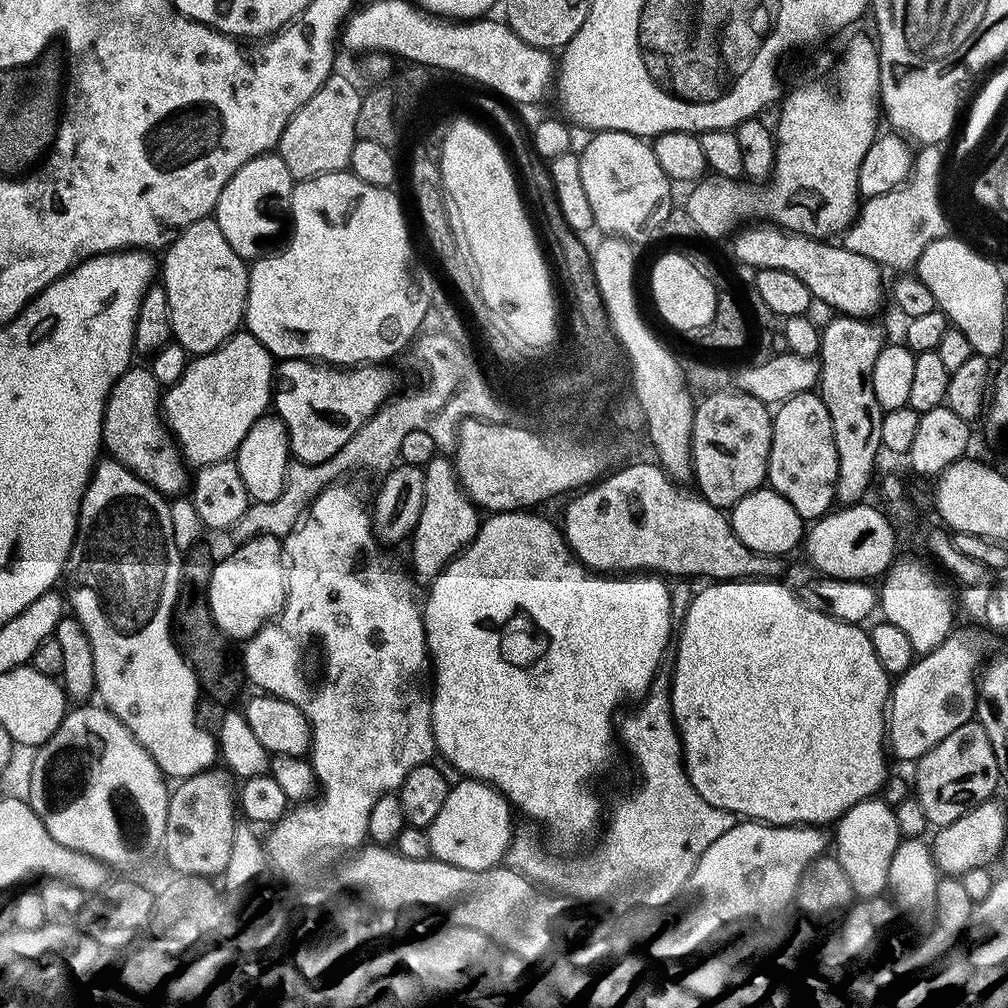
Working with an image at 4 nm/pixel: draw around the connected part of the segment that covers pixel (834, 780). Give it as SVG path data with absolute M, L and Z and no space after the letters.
M759 578L708 582L689 602L688 613L684 616L684 629L678 632L678 658L672 678L672 714L680 734L687 776L694 790L711 807L721 808L736 816L738 814L740 816L737 817L752 822L767 822L777 826L831 825L839 821L858 801L873 799L888 776L886 709L890 699L890 677L874 652L871 635L861 625L835 620L806 606L806 602L793 589L791 592L780 583L784 582Z

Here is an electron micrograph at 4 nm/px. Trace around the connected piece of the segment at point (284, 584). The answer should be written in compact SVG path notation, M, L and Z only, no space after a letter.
M254 536L237 543L237 548L225 560L217 559L212 566L212 580L208 583L208 601L214 622L229 641L246 642L259 628L276 619L288 598L288 566L278 536Z

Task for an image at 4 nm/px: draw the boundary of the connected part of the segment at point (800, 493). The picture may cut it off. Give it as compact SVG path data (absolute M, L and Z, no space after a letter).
M798 393L775 409L767 474L769 487L786 498L801 519L812 522L831 509L836 495L837 447L829 411L817 393Z

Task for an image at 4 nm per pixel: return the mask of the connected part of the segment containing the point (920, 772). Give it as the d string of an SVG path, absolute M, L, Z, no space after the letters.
M978 722L958 726L954 734L949 734L938 742L924 756L921 756L916 768L916 793L914 799L920 804L922 814L929 825L943 826L954 822L958 818L968 815L972 808L976 808L984 801L991 801L996 788L996 783L1000 780L1000 768L1002 762L994 754L994 746L990 746L990 738L986 735L986 730Z

